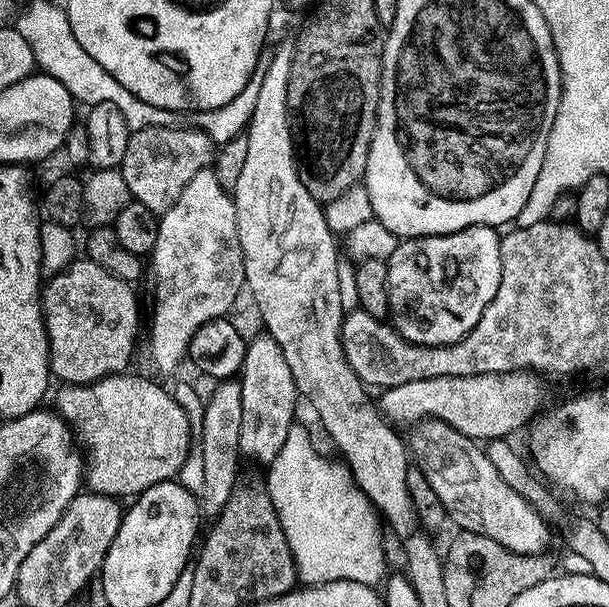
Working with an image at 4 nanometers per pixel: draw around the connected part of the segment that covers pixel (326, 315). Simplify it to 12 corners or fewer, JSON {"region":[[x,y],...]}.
{"region":[[295,49],[231,190],[247,293],[357,486],[418,532],[409,457],[341,342],[337,241],[297,170]]}

